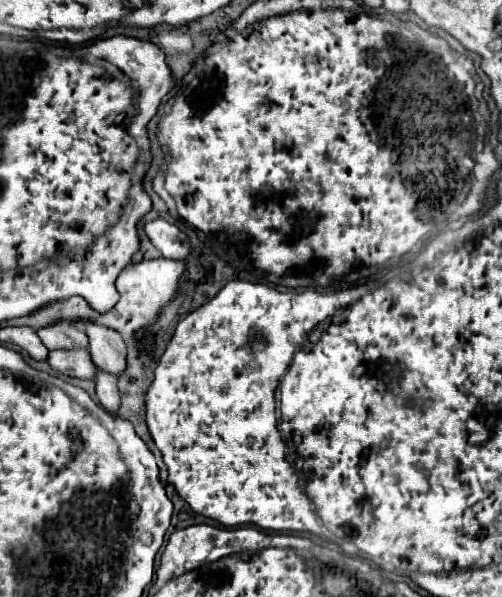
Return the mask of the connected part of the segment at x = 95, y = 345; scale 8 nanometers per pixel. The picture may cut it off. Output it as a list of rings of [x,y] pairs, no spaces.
[[[84,322],[84,332],[88,336],[92,362],[102,370],[120,376],[126,368],[126,344],[122,340],[122,334],[94,322]]]

